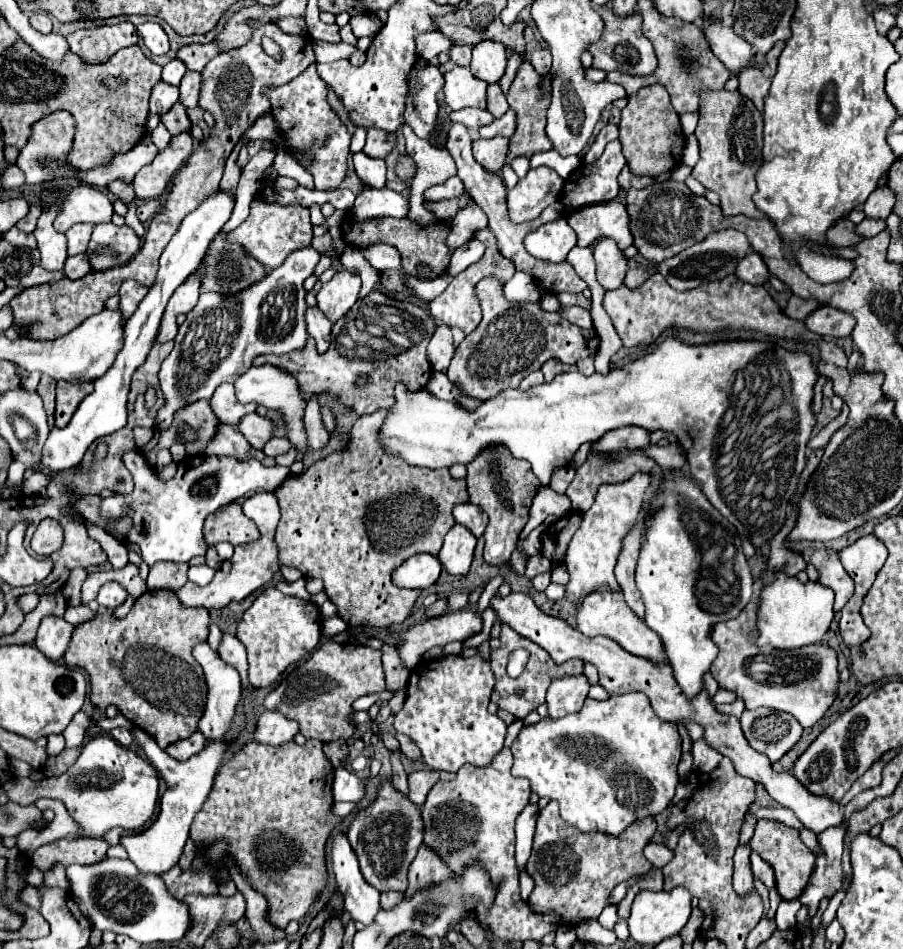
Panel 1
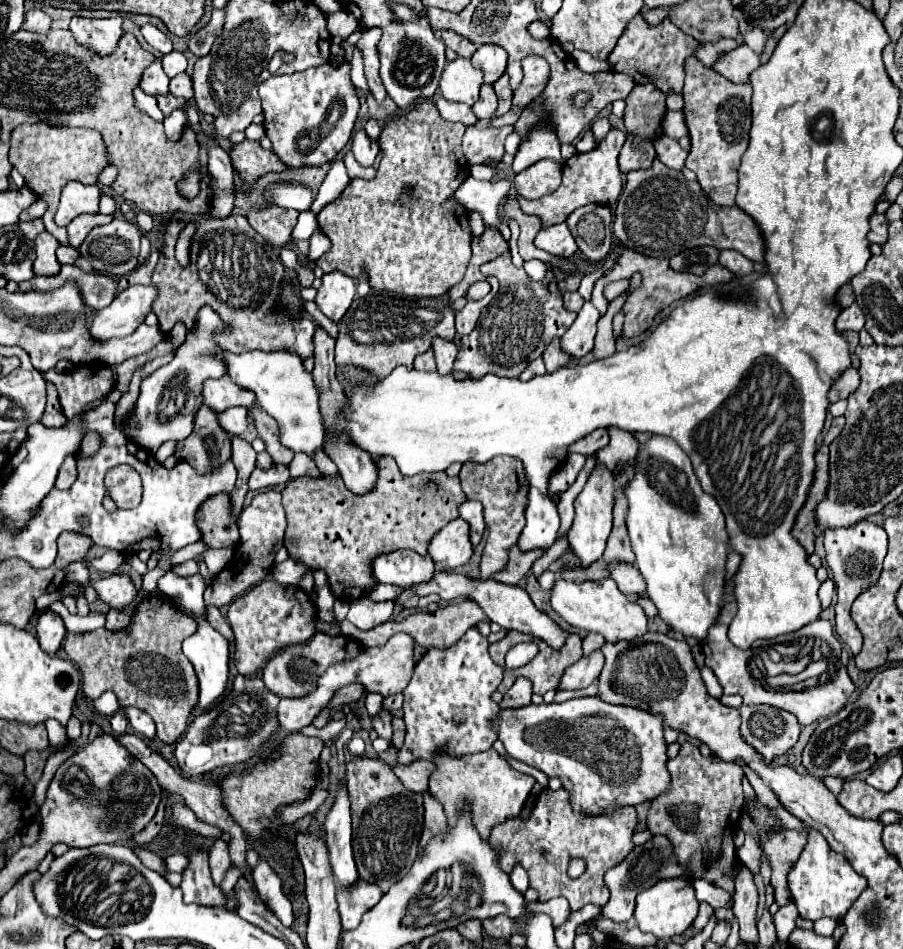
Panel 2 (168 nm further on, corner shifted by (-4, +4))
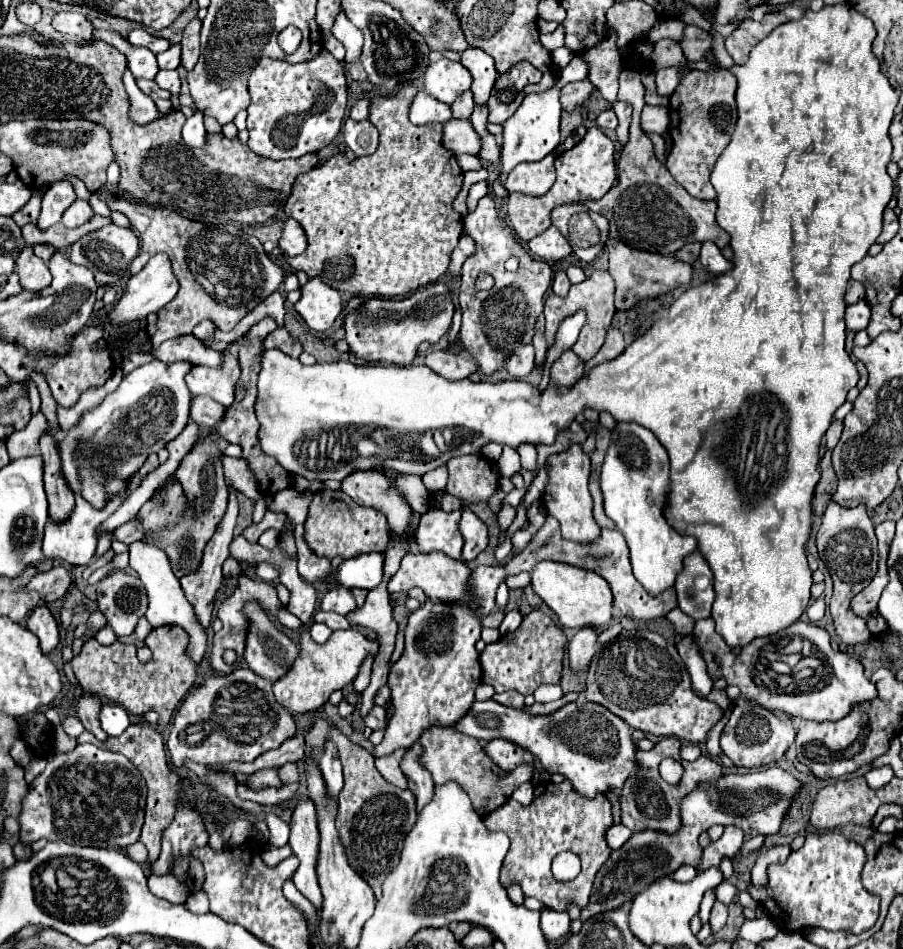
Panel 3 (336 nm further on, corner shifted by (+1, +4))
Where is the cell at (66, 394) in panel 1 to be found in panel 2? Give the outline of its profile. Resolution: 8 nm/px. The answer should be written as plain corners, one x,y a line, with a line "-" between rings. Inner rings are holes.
82,364
66,372
50,368
42,376
48,382
56,384
60,404
68,420
72,420
76,414
84,410
98,406
102,402
100,398
104,398
108,390
114,388
114,374
110,366
106,368
100,364

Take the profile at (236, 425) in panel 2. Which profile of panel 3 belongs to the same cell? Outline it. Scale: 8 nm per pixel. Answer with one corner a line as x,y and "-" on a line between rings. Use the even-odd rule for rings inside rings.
193,396
193,400
191,400
191,420
201,426
207,426
207,428
213,428
223,420
223,410
225,410
225,406
219,406
211,398

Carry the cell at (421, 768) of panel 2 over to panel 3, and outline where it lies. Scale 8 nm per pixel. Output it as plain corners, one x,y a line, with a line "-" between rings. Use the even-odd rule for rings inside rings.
399,748
397,752
375,760
375,766
383,774
383,778
397,788
407,788
407,776
399,770
399,762
403,760
403,754
405,754
405,750

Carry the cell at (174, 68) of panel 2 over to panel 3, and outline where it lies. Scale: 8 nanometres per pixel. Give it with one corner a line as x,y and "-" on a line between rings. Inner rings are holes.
173,44
169,50
157,56
161,70
175,70
181,64
181,44

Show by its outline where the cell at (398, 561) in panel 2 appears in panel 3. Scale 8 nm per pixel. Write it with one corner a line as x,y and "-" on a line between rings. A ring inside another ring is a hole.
383,552
379,554
359,554
355,558
343,560
337,572
339,584
345,588
365,588
371,590
383,582

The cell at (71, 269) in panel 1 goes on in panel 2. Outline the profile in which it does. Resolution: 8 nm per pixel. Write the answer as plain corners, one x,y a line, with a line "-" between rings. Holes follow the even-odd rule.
58,246
56,258
60,264
74,264
74,260
78,258
78,250
72,246

